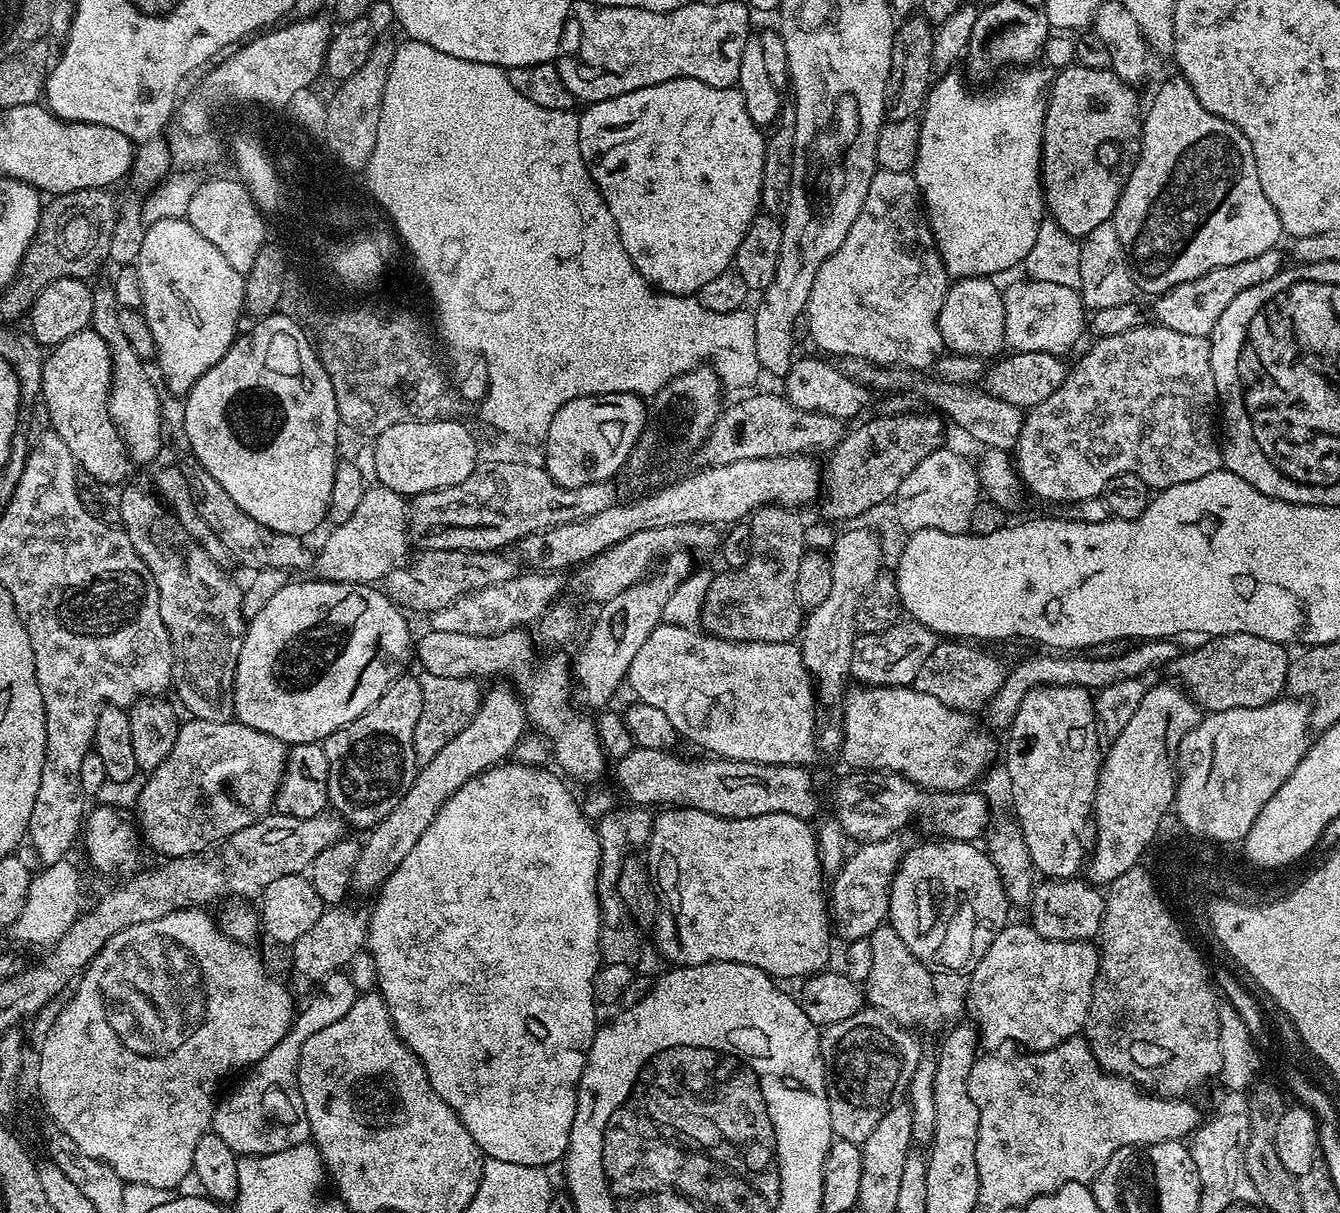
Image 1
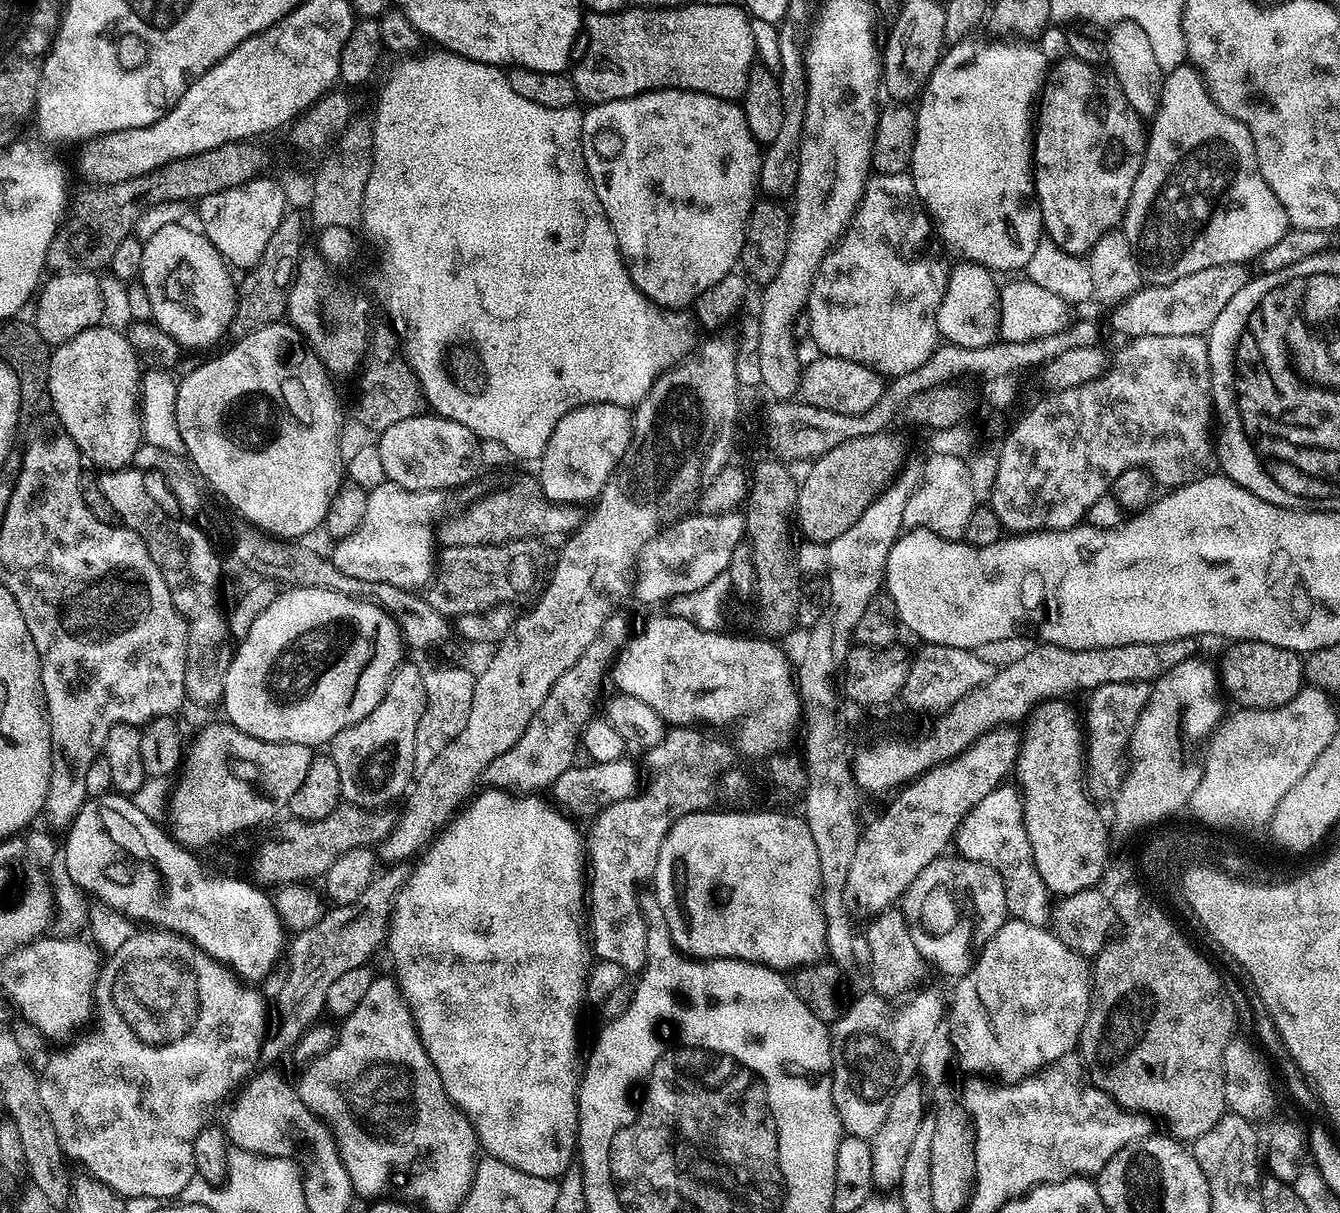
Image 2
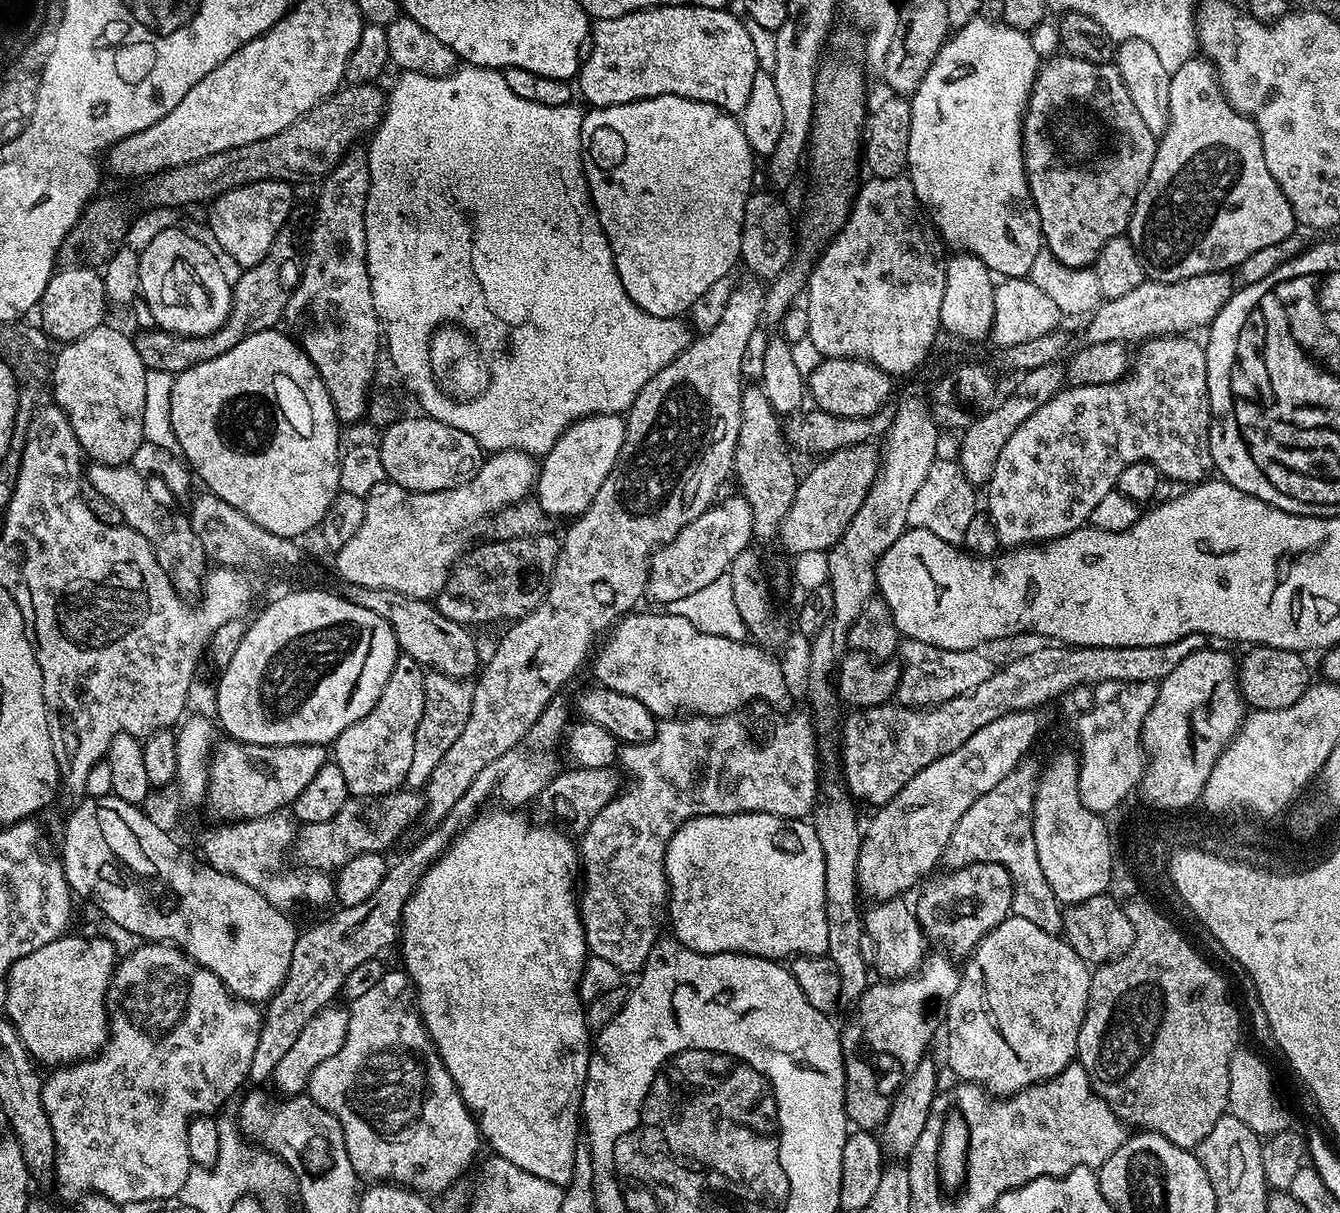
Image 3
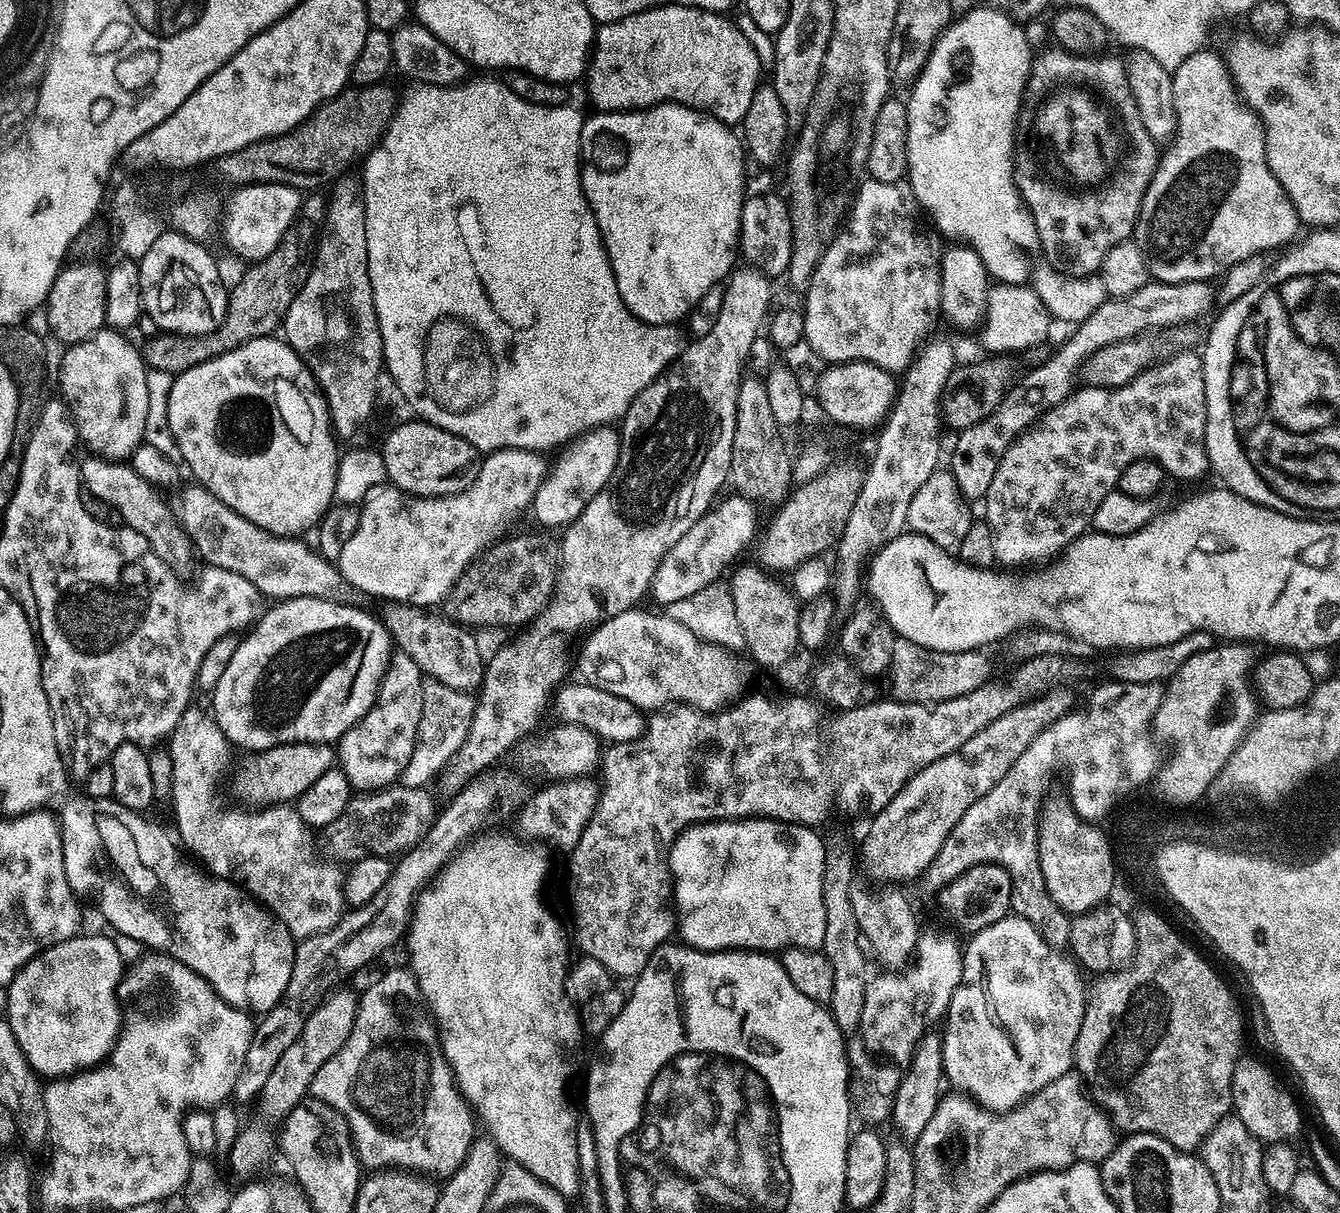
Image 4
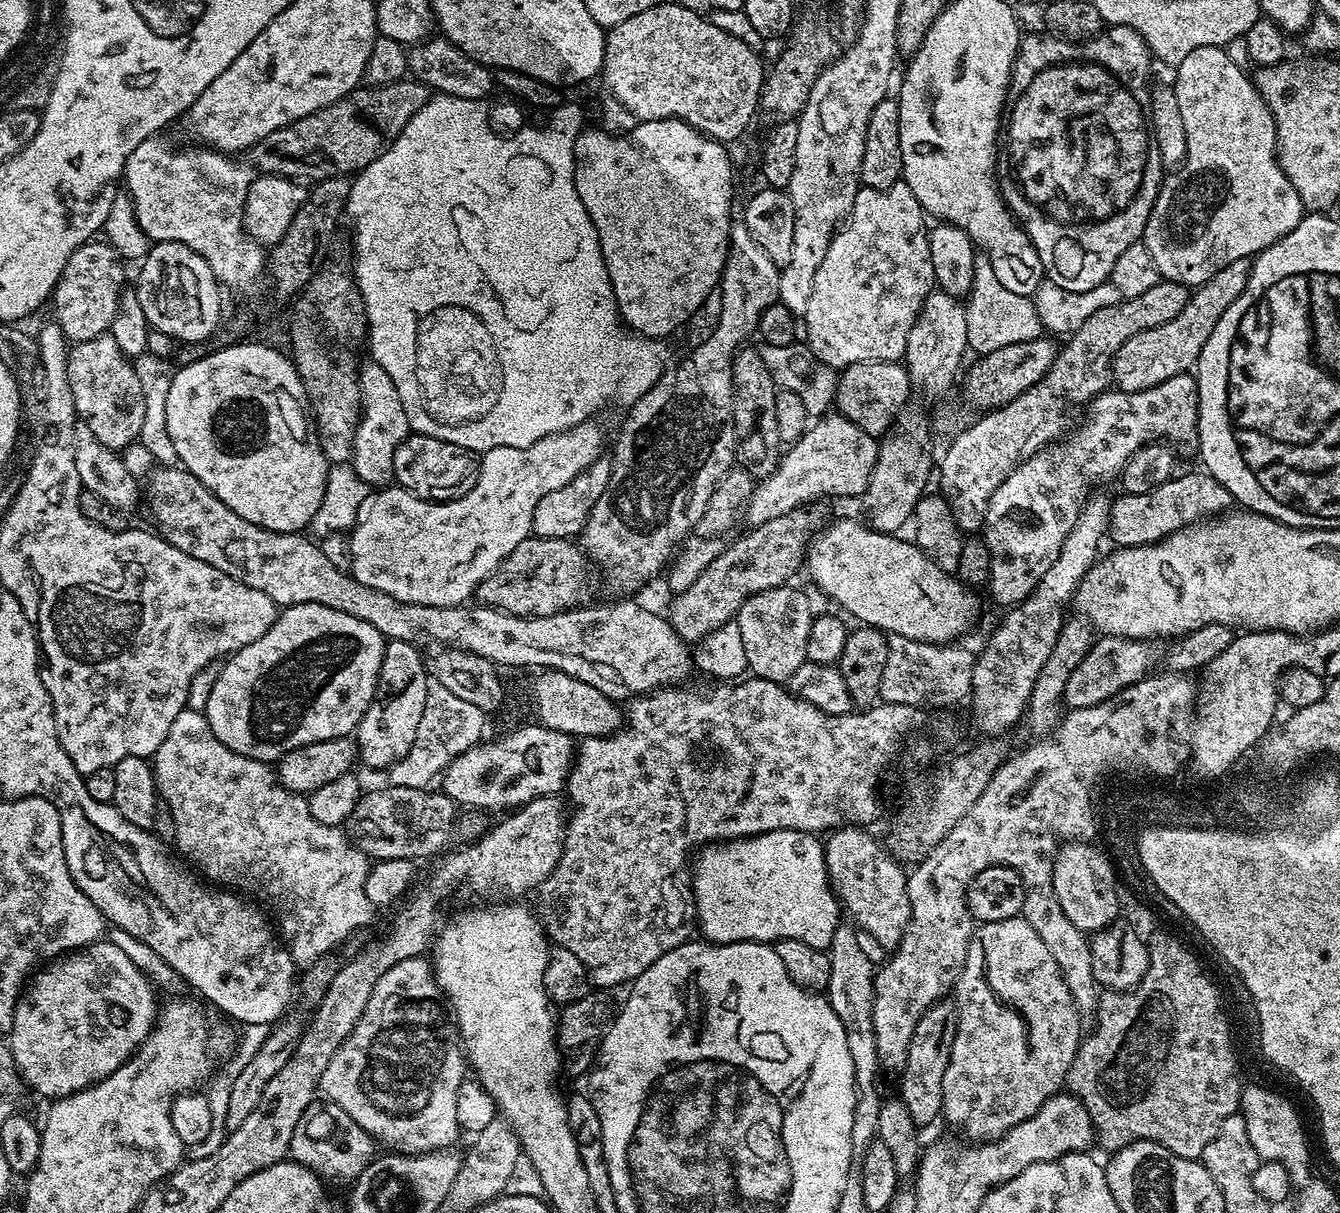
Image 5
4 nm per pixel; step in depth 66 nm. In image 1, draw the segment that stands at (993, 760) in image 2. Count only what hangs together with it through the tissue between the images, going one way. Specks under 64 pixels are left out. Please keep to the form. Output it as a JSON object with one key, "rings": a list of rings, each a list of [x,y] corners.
{"rings":[[[889,838],[886,840],[870,840],[859,845],[856,853],[845,859],[842,870],[831,881],[830,884],[830,908],[834,913],[834,924],[845,936],[845,941],[867,940],[872,935],[872,931],[885,923],[888,914],[888,885],[892,875],[896,873],[897,867],[904,858],[905,845],[899,844],[899,839]]]}

